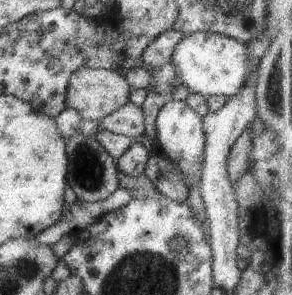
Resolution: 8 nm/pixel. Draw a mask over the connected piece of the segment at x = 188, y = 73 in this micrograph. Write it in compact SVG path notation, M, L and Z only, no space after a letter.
M198 31L186 35L175 46L171 62L176 67L177 85L206 98L222 95L229 99L237 95L251 76L251 60L246 44L216 33Z

